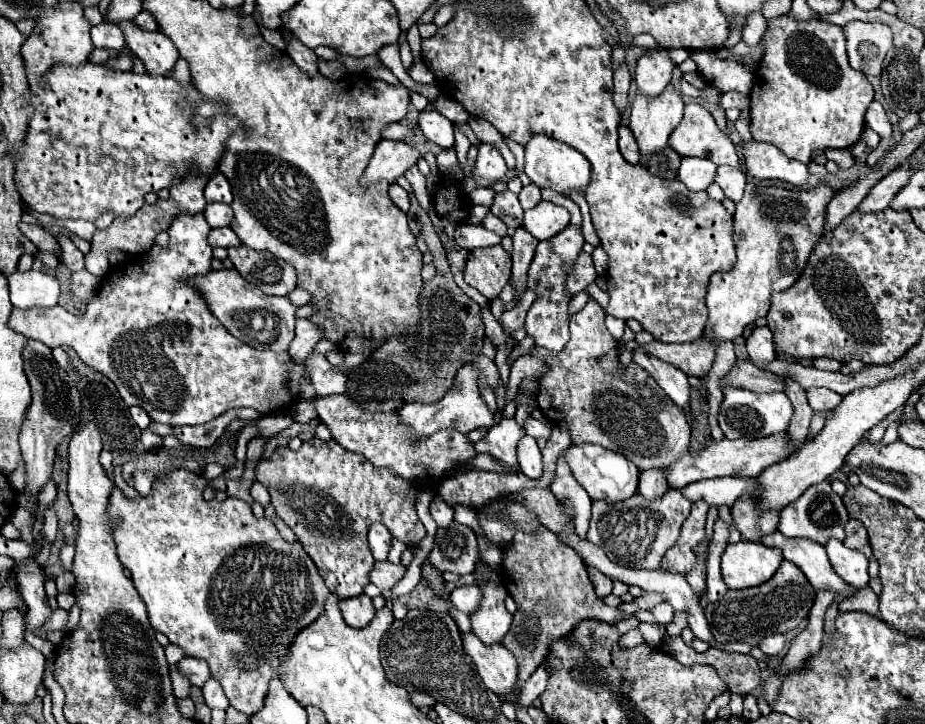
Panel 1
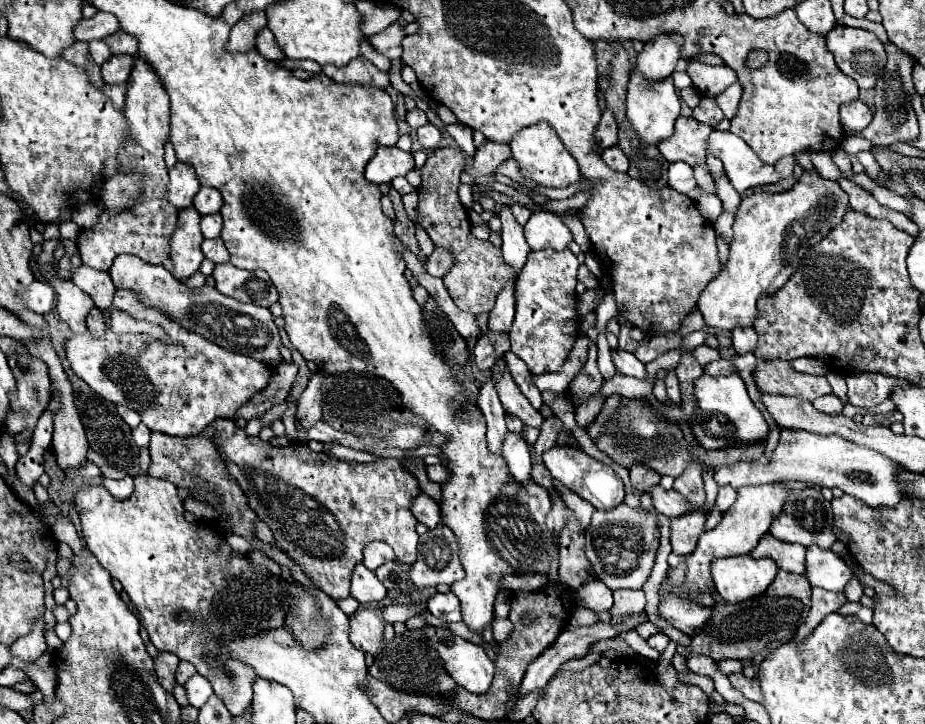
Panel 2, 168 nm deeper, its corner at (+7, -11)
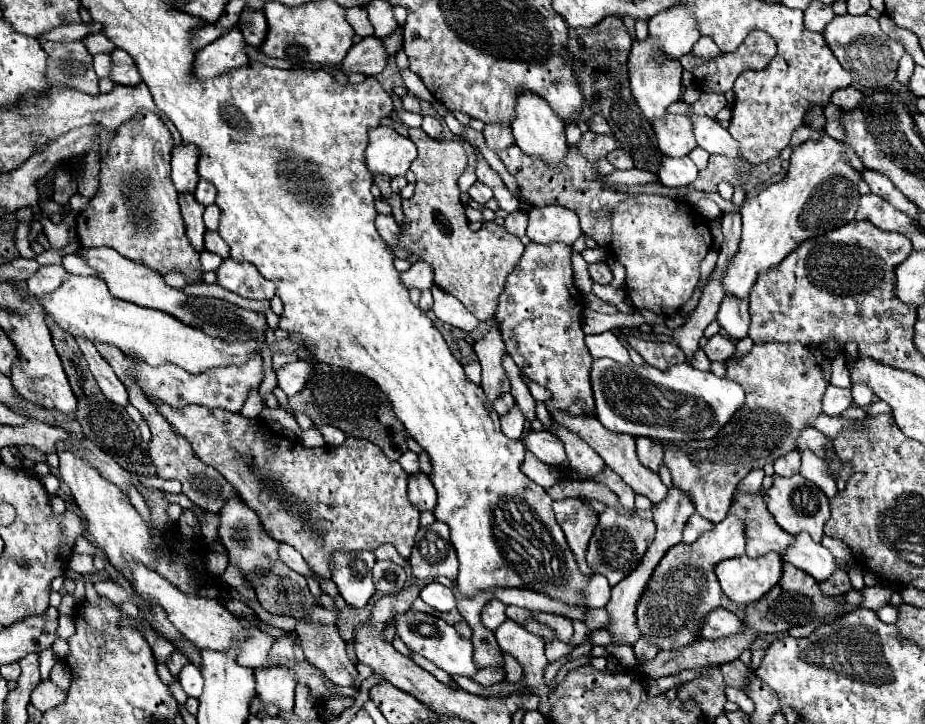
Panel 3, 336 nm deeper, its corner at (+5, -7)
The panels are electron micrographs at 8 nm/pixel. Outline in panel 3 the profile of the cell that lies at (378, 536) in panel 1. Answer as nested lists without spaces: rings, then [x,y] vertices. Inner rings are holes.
[[[382,544],[382,546],[378,546],[378,548],[374,550],[374,554],[376,554],[376,560],[392,560],[392,562],[396,562],[396,564],[400,564],[400,566],[406,564],[406,560],[396,552],[396,548],[394,548],[392,544]]]

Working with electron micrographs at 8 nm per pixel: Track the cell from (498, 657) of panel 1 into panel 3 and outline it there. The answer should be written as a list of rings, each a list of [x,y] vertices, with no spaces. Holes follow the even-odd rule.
[[[406,612],[406,614],[396,614],[388,626],[394,624],[396,634],[404,640],[404,644],[418,652],[420,656],[428,658],[432,664],[436,664],[438,668],[442,668],[444,672],[448,672],[450,676],[466,676],[472,678],[480,668],[474,662],[474,646],[470,640],[462,638],[454,626],[446,624],[442,618],[430,616],[430,614],[422,614],[422,612]]]

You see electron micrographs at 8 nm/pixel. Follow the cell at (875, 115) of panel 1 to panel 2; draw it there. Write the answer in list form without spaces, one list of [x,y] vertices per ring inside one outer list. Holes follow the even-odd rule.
[[[858,98],[850,104],[842,104],[840,108],[840,122],[850,130],[864,130],[872,120],[870,108]]]

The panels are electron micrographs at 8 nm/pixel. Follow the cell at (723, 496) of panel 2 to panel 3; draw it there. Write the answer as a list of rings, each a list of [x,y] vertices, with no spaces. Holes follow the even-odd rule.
[[[752,470],[738,486],[736,486],[736,492],[754,492],[758,494],[760,488],[762,488],[762,478],[764,478],[764,470]]]

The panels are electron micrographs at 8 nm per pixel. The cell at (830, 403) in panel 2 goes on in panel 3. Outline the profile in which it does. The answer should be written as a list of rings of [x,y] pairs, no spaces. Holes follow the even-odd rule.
[[[828,386],[826,394],[824,394],[824,400],[822,400],[822,412],[826,412],[828,416],[838,416],[846,408],[850,408],[850,402],[852,402],[850,390]]]

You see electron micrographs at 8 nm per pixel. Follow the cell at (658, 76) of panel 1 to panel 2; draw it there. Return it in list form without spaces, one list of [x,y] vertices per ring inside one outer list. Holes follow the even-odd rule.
[[[660,34],[646,42],[644,50],[638,54],[636,68],[648,80],[664,80],[674,72],[676,62],[680,60],[680,50],[680,34]]]

